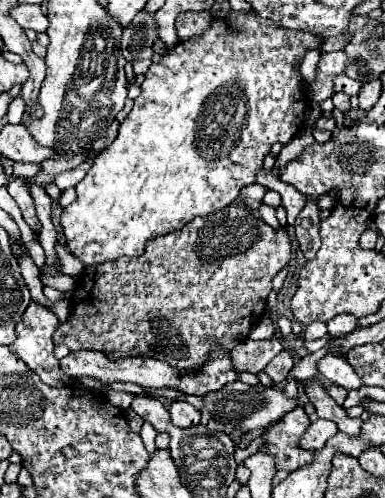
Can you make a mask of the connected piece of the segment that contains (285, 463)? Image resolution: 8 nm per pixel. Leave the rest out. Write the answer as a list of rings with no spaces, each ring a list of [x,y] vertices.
[[[297,405],[263,435],[267,445],[261,451],[269,451],[275,457],[277,469],[295,471],[313,459],[313,451],[299,449],[297,445],[301,435],[307,431],[309,423],[311,421],[307,413],[303,411],[303,407]]]

